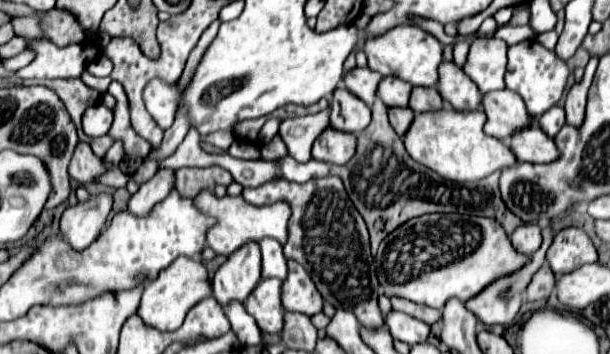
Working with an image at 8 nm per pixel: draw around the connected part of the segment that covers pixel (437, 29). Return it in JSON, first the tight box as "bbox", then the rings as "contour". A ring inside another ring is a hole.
{"bbox":[411,19,457,47],"contour":[[[411,19],[411,23],[415,23],[415,25],[419,25],[419,27],[427,29],[429,33],[433,33],[433,35],[435,35],[435,37],[441,41],[441,45],[451,45],[451,47],[455,47],[455,43],[457,43],[457,39],[455,39],[455,37],[449,37],[449,35],[443,31],[443,25],[441,25],[441,23],[437,23],[437,21]]]}

